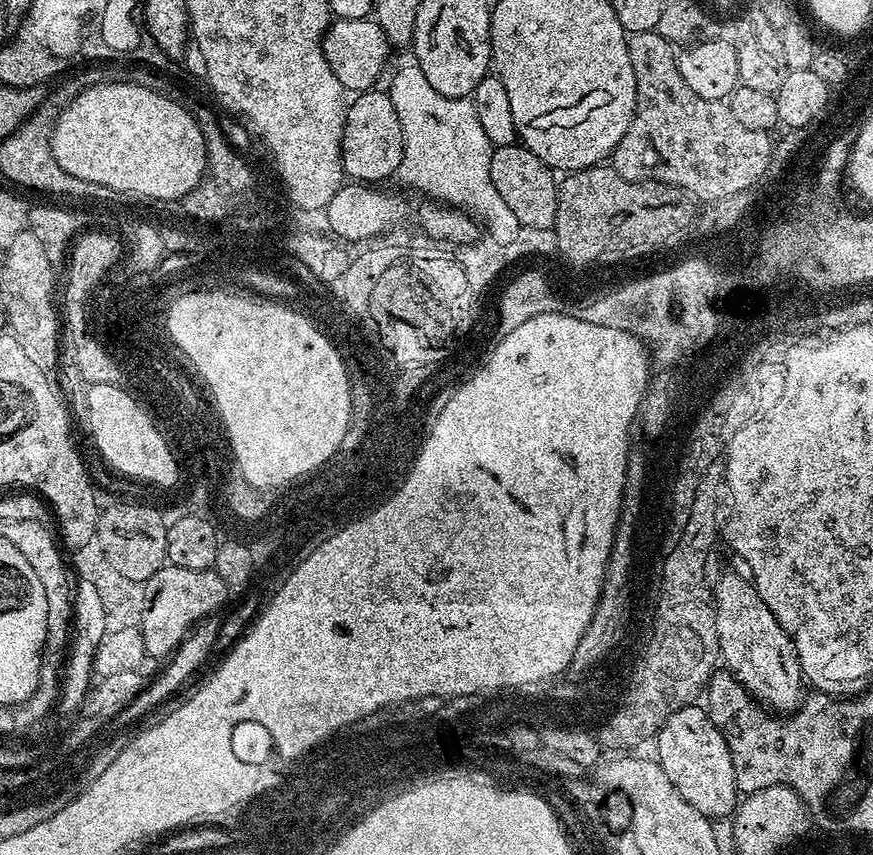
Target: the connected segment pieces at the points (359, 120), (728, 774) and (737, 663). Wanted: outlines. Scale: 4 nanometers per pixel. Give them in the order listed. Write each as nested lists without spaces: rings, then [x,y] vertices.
[[[369,90],[351,97],[344,114],[344,129],[340,139],[344,175],[352,182],[380,182],[395,177],[402,162],[404,139],[398,110],[390,102],[387,91]]]
[[[691,702],[687,711],[680,712],[668,721],[660,738],[660,755],[663,757],[662,770],[666,778],[678,790],[682,798],[703,816],[727,817],[738,803],[738,789],[734,778],[734,762],[730,762],[730,750],[726,738],[714,726],[707,711],[699,703]]]
[[[739,571],[732,575],[732,584],[724,584],[724,588],[720,588],[720,596],[732,596],[732,604],[720,604],[718,646],[723,667],[732,673],[757,704],[769,712],[787,714],[796,711],[805,695],[806,681],[792,637],[782,630],[778,618],[770,614],[751,579],[745,578]]]

